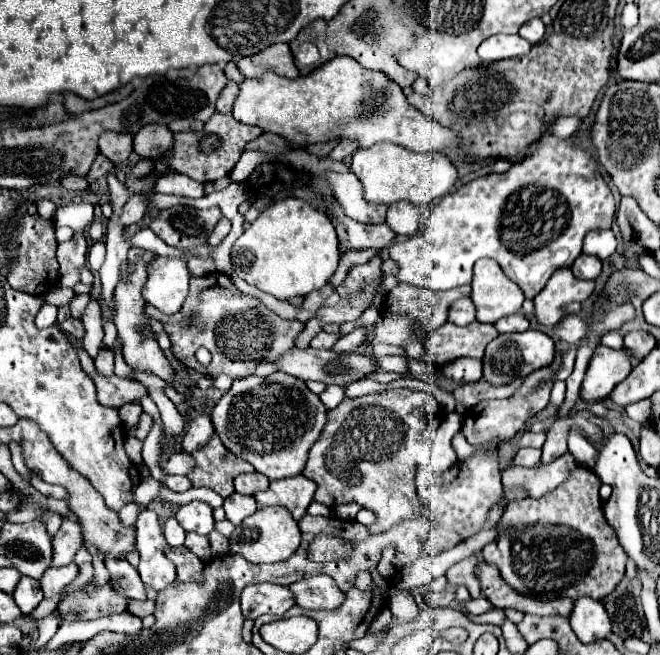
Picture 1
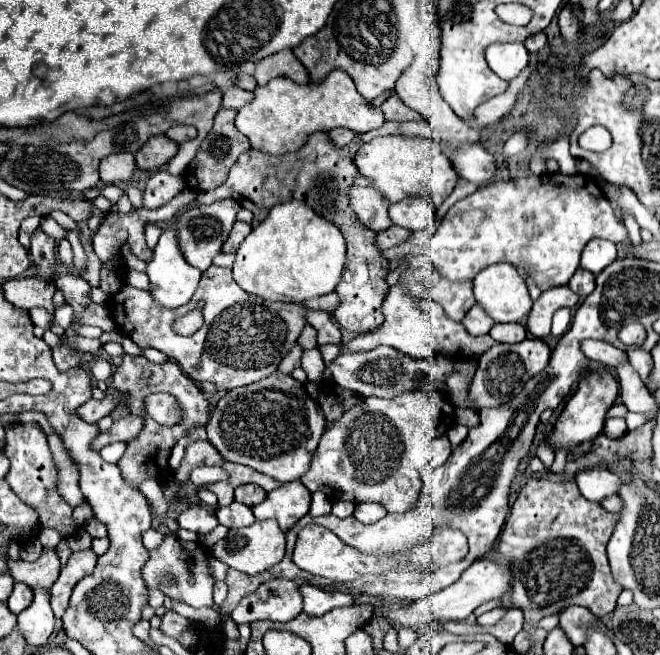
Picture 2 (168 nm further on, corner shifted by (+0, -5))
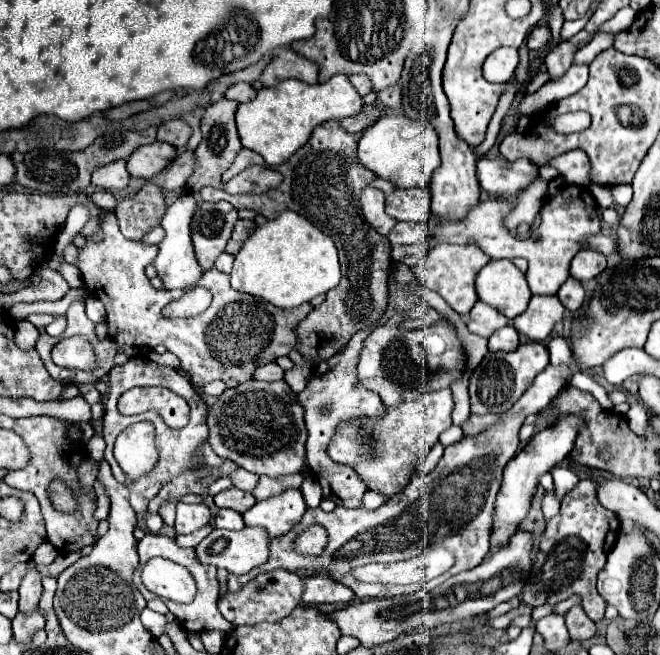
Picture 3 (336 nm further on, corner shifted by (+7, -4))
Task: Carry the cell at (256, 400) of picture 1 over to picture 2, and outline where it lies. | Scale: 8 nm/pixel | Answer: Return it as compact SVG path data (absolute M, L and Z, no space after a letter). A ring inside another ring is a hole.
M271 374L255 384L241 386L229 390L211 412L211 420L207 424L209 442L219 450L219 454L235 464L249 466L261 474L271 476L277 482L293 482L299 480L309 470L311 456L317 450L319 438L325 430L325 416L319 404L307 394L305 386L287 374Z

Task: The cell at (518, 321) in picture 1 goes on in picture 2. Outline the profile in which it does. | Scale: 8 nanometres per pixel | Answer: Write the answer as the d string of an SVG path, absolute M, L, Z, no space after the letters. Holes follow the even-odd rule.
M517 322L515 324L495 324L489 334L495 342L507 342L507 344L517 344L527 338L527 330Z

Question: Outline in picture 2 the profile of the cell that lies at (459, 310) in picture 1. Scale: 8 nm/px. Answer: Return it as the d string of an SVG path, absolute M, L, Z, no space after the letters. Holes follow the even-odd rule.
M477 304L465 314L465 318L461 320L465 330L471 334L471 336L483 336L487 334L491 328L493 328L493 320L483 312L483 308L479 308Z

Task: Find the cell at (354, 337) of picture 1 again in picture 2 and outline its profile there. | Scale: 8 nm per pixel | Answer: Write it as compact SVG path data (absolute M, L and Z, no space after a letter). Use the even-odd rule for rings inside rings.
M319 132L319 134L311 134L307 142L295 152L267 154L263 150L249 148L237 158L237 162L229 170L227 180L219 188L197 194L197 204L213 204L223 198L235 198L235 200L243 198L271 210L275 204L287 202L291 194L291 198L303 200L325 220L333 222L347 240L345 270L343 270L341 282L335 288L337 294L341 296L341 304L333 312L333 316L345 330L365 334L365 332L373 332L383 324L381 304L389 292L389 286L385 282L385 274L389 272L389 262L381 256L381 250L375 248L373 244L375 234L363 224L359 224L357 216L351 212L347 204L347 188L351 188L353 178L357 174L359 172L353 160L349 158L347 146L335 148L329 142L327 134Z

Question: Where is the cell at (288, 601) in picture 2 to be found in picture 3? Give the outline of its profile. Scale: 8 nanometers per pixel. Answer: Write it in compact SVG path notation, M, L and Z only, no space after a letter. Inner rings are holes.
M274 569L268 573L260 573L234 593L228 591L218 601L218 609L234 625L256 625L262 621L276 623L302 603L302 593L304 593L304 579L300 575L286 569Z

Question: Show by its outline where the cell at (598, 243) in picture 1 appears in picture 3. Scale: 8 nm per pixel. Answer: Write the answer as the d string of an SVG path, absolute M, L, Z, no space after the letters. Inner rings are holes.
M582 249L574 255L570 263L570 277L578 279L580 283L588 283L594 279L598 273L606 269L606 257L588 249Z

